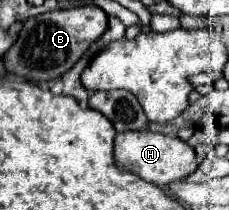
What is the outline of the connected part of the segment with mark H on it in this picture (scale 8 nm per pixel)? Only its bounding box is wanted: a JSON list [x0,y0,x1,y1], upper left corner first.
[114,131,198,185]

